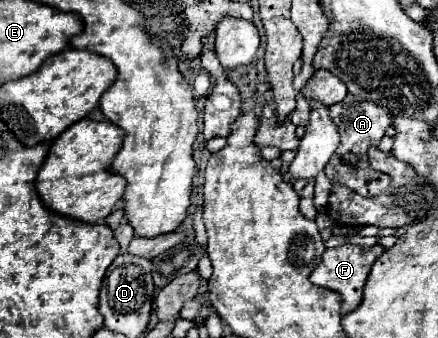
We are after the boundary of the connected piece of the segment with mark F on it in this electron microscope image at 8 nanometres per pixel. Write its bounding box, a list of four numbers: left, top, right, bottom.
[310,244,384,314]

